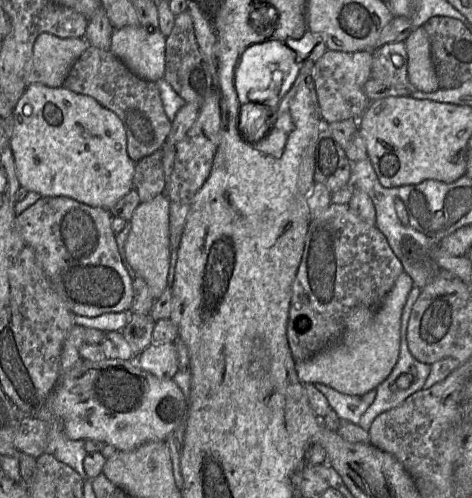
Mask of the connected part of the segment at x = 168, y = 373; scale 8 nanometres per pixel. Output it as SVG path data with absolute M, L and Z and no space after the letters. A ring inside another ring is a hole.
M175 343L155 344L146 347L135 360L143 370L159 379L171 379L179 370L179 357Z

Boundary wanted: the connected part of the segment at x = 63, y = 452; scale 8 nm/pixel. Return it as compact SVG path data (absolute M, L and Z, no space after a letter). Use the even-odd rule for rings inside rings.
M47 401L35 416L50 423L45 453L51 454L58 461L69 465L78 472L83 480L87 480L83 465L84 458L88 454L85 449L85 440L71 440L65 435L60 421L48 408Z

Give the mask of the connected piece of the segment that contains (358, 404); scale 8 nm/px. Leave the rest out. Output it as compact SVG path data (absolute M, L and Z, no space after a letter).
M315 383L315 387L327 398L331 408L341 420L358 424L364 412L373 403L376 389L364 395L347 395L322 383Z

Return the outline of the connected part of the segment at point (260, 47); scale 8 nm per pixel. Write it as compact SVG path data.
M266 40L246 48L235 69L234 86L239 102L251 105L250 101L255 101L274 107L276 99L273 98L280 83L282 83L282 89L286 88L292 65L297 65L294 53L280 41Z

